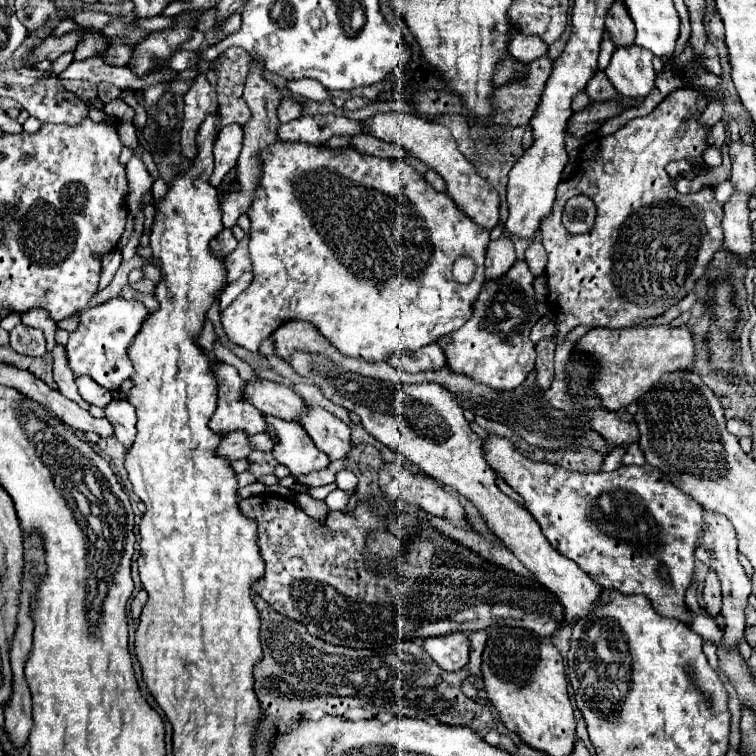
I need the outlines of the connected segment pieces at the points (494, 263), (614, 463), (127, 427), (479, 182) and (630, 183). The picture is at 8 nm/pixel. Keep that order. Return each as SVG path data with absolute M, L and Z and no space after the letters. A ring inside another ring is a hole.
M502 234L488 244L486 254L486 278L500 278L516 262L516 250L510 234Z
M619 446L615 447L610 454L605 457L601 471L611 472L618 469L621 465L621 458L625 453L625 447Z
M114 400L112 406L104 408L106 410L106 418L110 420L110 424L116 430L116 438L130 448L136 436L136 414L134 408L128 404L128 400Z
M396 112L376 114L374 118L366 120L364 126L368 128L368 134L374 134L380 140L402 144L410 154L420 158L432 170L440 172L440 176L444 176L444 180L446 180L448 196L478 226L492 230L500 222L500 198L498 198L498 192L494 188L490 188L490 184L484 178L480 178L476 174L474 166L460 154L454 138L452 138L452 134L450 134L450 130L446 126L432 124L432 122L428 122L428 120L420 118L420 116L414 116L414 114L396 114Z
M680 88L680 90L674 90L670 96L666 96L656 108L652 114L644 116L644 118L634 118L630 120L626 126L622 126L618 132L610 134L610 136L602 136L602 138L596 138L592 142L588 142L582 150L582 156L580 156L580 168L576 172L576 176L572 176L570 180L564 180L558 184L558 194L556 194L556 200L554 200L554 206L552 206L552 214L546 216L542 222L540 222L540 234L542 234L542 244L548 252L548 264L546 264L546 278L548 278L548 308L550 312L558 318L558 334L556 334L556 342L560 344L564 340L564 336L578 324L596 324L596 326L610 326L610 328L622 328L622 326L634 326L638 324L642 318L654 318L654 316L660 316L664 310L668 310L670 306L678 304L688 292L692 292L698 284L698 280L704 276L712 256L720 250L722 242L724 242L724 236L722 236L722 228L720 228L720 222L724 218L724 210L722 206L718 204L716 196L714 196L714 190L712 188L704 188L696 194L680 194L674 184L668 180L668 172L666 172L666 164L672 162L672 160L686 160L690 164L702 164L702 152L708 148L706 144L706 134L708 134L708 128L702 126L698 122L698 116L702 114L702 110L706 108L706 96L702 92L696 92L692 88ZM576 194L584 194L588 198L592 198L592 202L596 204L596 222L592 226L592 230L588 230L586 234L570 234L566 230L558 230L560 226L560 214L562 214L562 208L566 204L568 198L576 196Z

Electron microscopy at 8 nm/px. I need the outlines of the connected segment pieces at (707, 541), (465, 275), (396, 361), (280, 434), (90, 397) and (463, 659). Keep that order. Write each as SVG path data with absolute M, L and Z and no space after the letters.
M704 510L704 532L698 540L696 552L694 556L706 564L710 570L714 570L720 578L722 584L722 616L724 616L724 644L728 644L730 648L738 648L738 640L744 638L744 608L748 606L748 598L752 594L752 584L744 572L744 568L738 562L738 550L736 550L736 536L734 536L734 528L728 522L726 516L720 516L716 512Z
M464 256L464 258L456 260L452 272L454 272L456 280L460 280L460 284L466 284L466 282L472 280L472 276L474 276L474 264L472 264L472 260L468 260L468 258Z
M428 344L416 352L398 352L392 354L388 360L394 368L400 368L404 372L428 372L428 370L436 370L436 368L444 368L446 360L444 360L444 352L438 344Z
M266 416L266 432L274 436L272 454L276 462L290 468L292 474L310 474L324 470L330 464L328 456L312 444L300 424Z
M80 376L80 380L76 380L76 384L78 384L80 396L82 396L88 404L104 408L104 406L108 406L108 404L112 402L112 392L100 388L96 382L92 382L92 378Z
M464 632L426 638L424 652L446 672L458 672L468 664L470 640Z

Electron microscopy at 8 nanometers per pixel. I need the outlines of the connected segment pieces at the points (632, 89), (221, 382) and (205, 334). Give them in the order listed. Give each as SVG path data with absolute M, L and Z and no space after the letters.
M632 46L632 48L616 48L608 68L604 74L610 84L628 98L648 96L654 88L656 72L652 68L652 52Z
M218 360L212 366L212 372L218 380L218 406L208 424L210 430L218 434L232 430L242 430L246 434L264 432L264 414L242 400L244 382L238 376L238 370Z
M206 320L206 324L204 324L202 332L198 334L198 338L196 338L194 342L196 342L196 346L198 346L202 352L212 352L214 338L216 338L216 334L214 334L214 326L212 326L212 322L208 322L208 320Z

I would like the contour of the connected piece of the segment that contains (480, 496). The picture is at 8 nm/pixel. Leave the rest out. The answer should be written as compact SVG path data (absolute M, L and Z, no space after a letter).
M294 352L290 366L296 374L312 380L320 388L324 398L356 412L362 420L364 430L374 436L384 446L400 452L406 460L416 464L434 480L454 488L458 494L476 504L488 522L488 528L506 544L506 548L534 574L534 578L550 590L564 608L566 622L582 620L598 604L604 588L586 576L584 570L576 568L572 560L560 556L536 524L534 516L518 506L512 498L500 492L496 486L496 474L486 464L482 454L482 440L470 430L470 424L462 416L460 404L436 382L422 384L394 384L378 378L368 378L362 374L340 370L322 354Z

